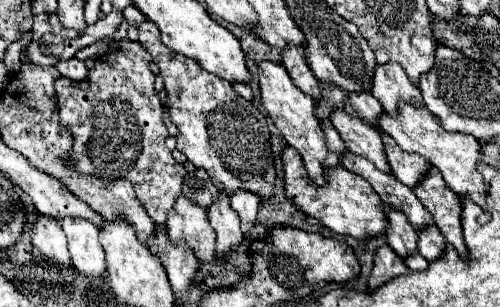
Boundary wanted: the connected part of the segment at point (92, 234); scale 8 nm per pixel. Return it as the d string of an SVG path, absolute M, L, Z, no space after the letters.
M63 218L61 228L69 240L75 268L85 278L105 278L105 252L99 244L99 228L83 218Z

